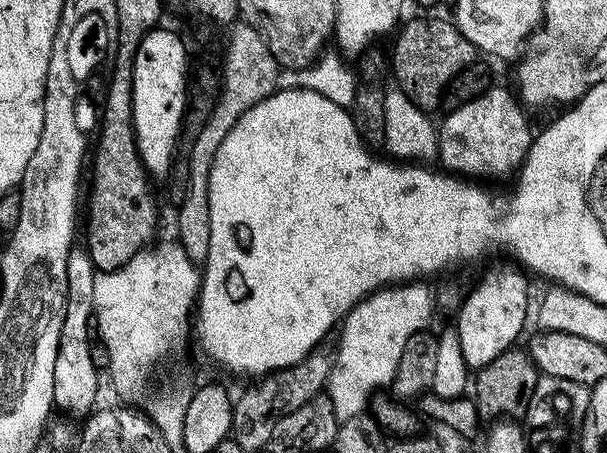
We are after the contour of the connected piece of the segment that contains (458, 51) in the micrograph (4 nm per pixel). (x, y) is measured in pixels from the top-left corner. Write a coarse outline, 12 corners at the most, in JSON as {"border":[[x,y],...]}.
{"border":[[412,18],[390,50],[395,85],[425,112],[477,61],[444,18]]}

